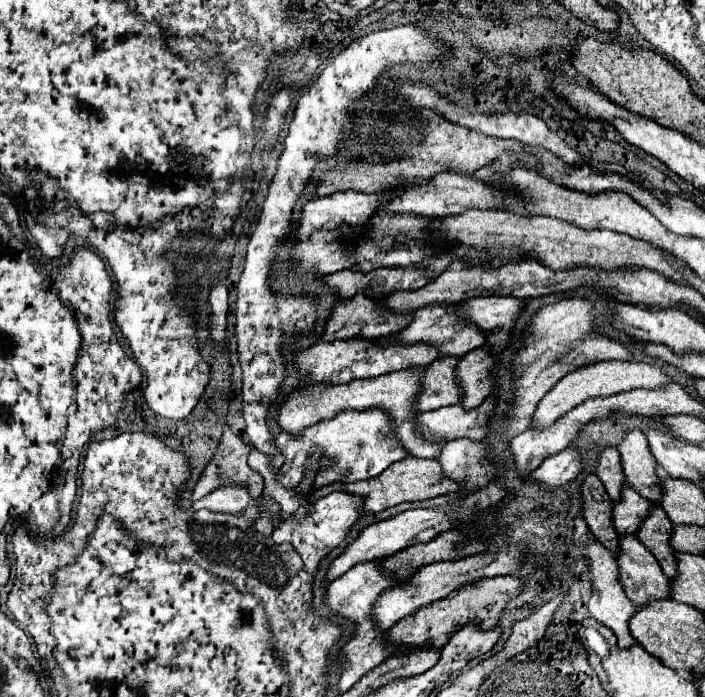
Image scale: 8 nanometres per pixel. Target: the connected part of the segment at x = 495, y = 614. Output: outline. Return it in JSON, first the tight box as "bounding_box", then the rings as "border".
{"bounding_box":[388,575,524,651],"border":[[[506,575],[506,577],[494,577],[494,579],[478,579],[470,585],[464,585],[462,589],[456,589],[454,595],[442,599],[442,601],[434,601],[432,605],[422,607],[420,611],[416,611],[414,615],[408,615],[404,619],[400,619],[390,631],[388,631],[388,639],[400,643],[404,641],[406,645],[400,649],[406,651],[406,647],[444,647],[448,643],[448,637],[462,629],[464,625],[468,625],[470,621],[478,621],[484,629],[496,627],[498,621],[502,619],[502,613],[506,609],[506,605],[510,603],[510,599],[518,597],[524,589],[524,581],[520,577],[514,575]]]}

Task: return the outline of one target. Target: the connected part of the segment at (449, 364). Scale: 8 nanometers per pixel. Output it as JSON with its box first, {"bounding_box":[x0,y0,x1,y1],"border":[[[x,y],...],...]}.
{"bounding_box":[418,357,462,411],"border":[[[440,357],[426,367],[422,393],[418,397],[420,411],[432,411],[438,407],[462,403],[462,387],[454,377],[458,361],[460,357]]]}

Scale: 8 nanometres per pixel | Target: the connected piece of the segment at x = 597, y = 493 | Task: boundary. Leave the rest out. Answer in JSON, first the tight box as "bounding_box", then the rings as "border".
{"bounding_box":[582,475,618,553],"border":[[[596,475],[586,477],[586,481],[582,483],[582,495],[584,521],[598,537],[598,541],[614,553],[614,549],[618,549],[618,533],[614,525],[610,525],[610,505],[614,505],[614,501],[608,497],[602,481]]]}

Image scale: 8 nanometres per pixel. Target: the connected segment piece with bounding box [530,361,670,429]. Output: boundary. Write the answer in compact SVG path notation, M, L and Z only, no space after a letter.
M600 361L600 363L592 363L586 367L580 367L572 373L568 373L566 377L562 377L552 389L550 393L546 393L542 397L542 401L536 407L534 419L532 419L532 427L546 427L552 425L560 415L564 415L566 411L574 409L576 405L580 405L582 401L590 399L590 397L606 397L606 395L616 395L616 393L624 393L630 389L656 389L664 383L668 383L670 379L654 365L646 365L646 363L628 363L628 361Z

